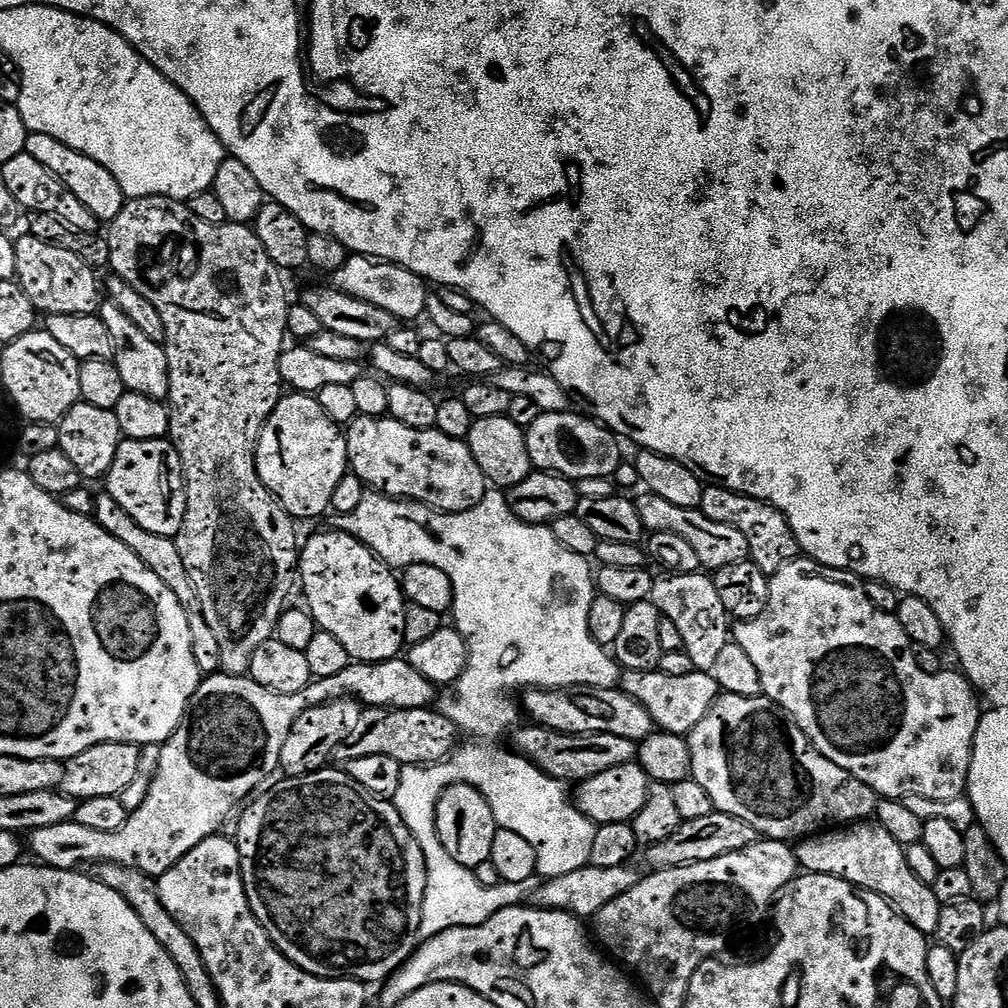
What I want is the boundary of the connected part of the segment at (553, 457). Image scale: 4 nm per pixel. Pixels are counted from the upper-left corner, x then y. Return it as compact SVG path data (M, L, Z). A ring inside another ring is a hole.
M575 410L541 412L539 418L526 430L526 435L533 469L541 472L557 472L558 475L573 482L607 481L615 477L618 466L622 463L621 441L616 433L610 428L605 428L591 415L579 416Z

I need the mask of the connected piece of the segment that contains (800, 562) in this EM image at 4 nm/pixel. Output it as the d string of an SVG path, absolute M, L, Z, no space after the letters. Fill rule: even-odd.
M801 558L782 566L782 570L778 570L770 577L768 585L770 598L766 602L766 610L762 610L758 618L739 621L734 628L734 642L742 646L742 650L746 650L746 655L754 661L754 667L758 669L758 674L762 678L763 695L769 696L774 703L782 706L787 716L798 722L802 734L806 734L812 745L823 756L830 758L834 766L854 774L858 782L866 782L866 786L870 786L870 790L874 790L877 797L889 800L912 798L908 796L921 796L924 800L956 800L959 796L963 797L968 786L974 734L978 730L978 722L982 715L981 697L968 677L956 670L926 674L926 670L918 666L914 645L906 630L902 630L893 613L878 610L878 606L870 602L864 589L865 581L852 572L819 564L817 560L811 558Z

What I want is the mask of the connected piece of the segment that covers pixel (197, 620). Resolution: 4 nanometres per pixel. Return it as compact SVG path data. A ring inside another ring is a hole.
M107 494L96 496L94 519L114 538L118 538L130 550L134 550L134 554L138 554L138 558L142 558L144 565L147 568L152 568L154 574L158 574L158 578L162 578L162 582L166 586L170 586L172 593L180 599L180 605L184 607L188 615L188 625L194 646L194 660L198 662L198 670L202 674L215 674L221 671L222 654L218 638L214 636L214 630L210 630L210 625L202 614L202 602L198 598L198 590L182 562L180 547L176 545L175 539L170 536L150 534L150 530L138 526L138 522L134 522L134 518L130 518L130 514L126 514L126 510L122 510L122 506L118 506L118 502L114 502L114 498Z

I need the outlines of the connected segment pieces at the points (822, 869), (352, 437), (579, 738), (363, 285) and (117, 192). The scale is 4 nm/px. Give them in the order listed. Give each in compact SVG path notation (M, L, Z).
M857 822L806 836L795 845L796 863L805 873L817 872L848 880L857 889L881 896L895 911L905 916L913 928L935 933L942 905L932 893L932 885L922 882L906 862L905 845L894 842L881 824Z
M359 415L347 425L346 435L351 475L362 478L369 489L382 492L385 496L415 500L416 503L426 504L438 512L465 512L478 506L490 490L489 482L482 474L482 466L474 462L474 454L468 449L467 443L442 434L437 427L414 430L414 426L406 426L389 415Z
M520 726L515 729L515 751L525 756L530 763L537 764L546 775L553 776L557 782L583 782L594 778L594 774L614 770L614 766L631 764L638 756L637 741L622 738L619 734L566 734L549 728L531 727Z
M349 255L346 266L331 273L330 280L341 292L362 298L366 302L374 302L374 306L382 306L382 310L390 310L390 314L400 322L416 322L416 319L423 317L428 310L430 293L424 277L406 270L400 264L391 264L388 260Z
M29 132L24 150L30 154L30 158L38 158L38 162L42 162L42 166L46 166L46 170L54 173L101 222L111 222L118 217L126 197L122 186L118 186L114 174L110 174L110 170L106 170L106 166L102 166L86 153L58 142L58 138L50 138L50 134Z

